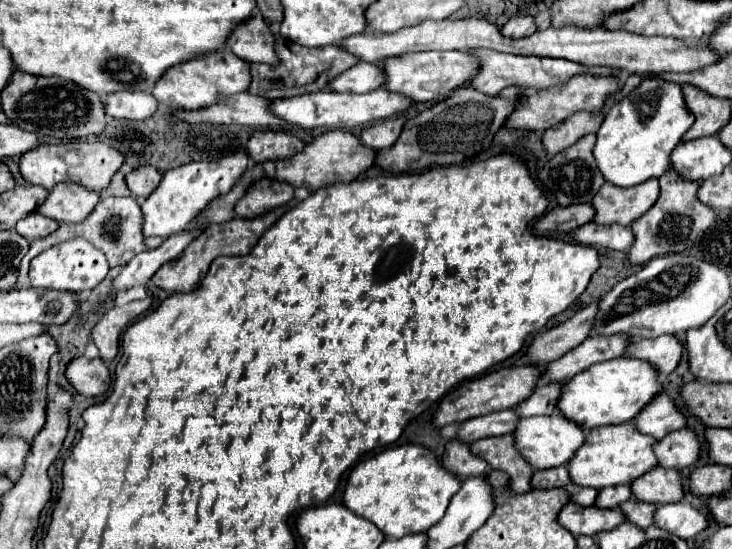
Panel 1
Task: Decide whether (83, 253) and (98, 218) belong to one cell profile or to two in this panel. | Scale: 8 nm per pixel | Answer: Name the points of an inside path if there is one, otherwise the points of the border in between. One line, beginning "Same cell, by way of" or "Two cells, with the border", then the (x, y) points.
Two cells, with the border (44, 251), (53, 248), (59, 243), (64, 243), (77, 237), (84, 237), (94, 248), (99, 249), (99, 251), (105, 254), (110, 268)

